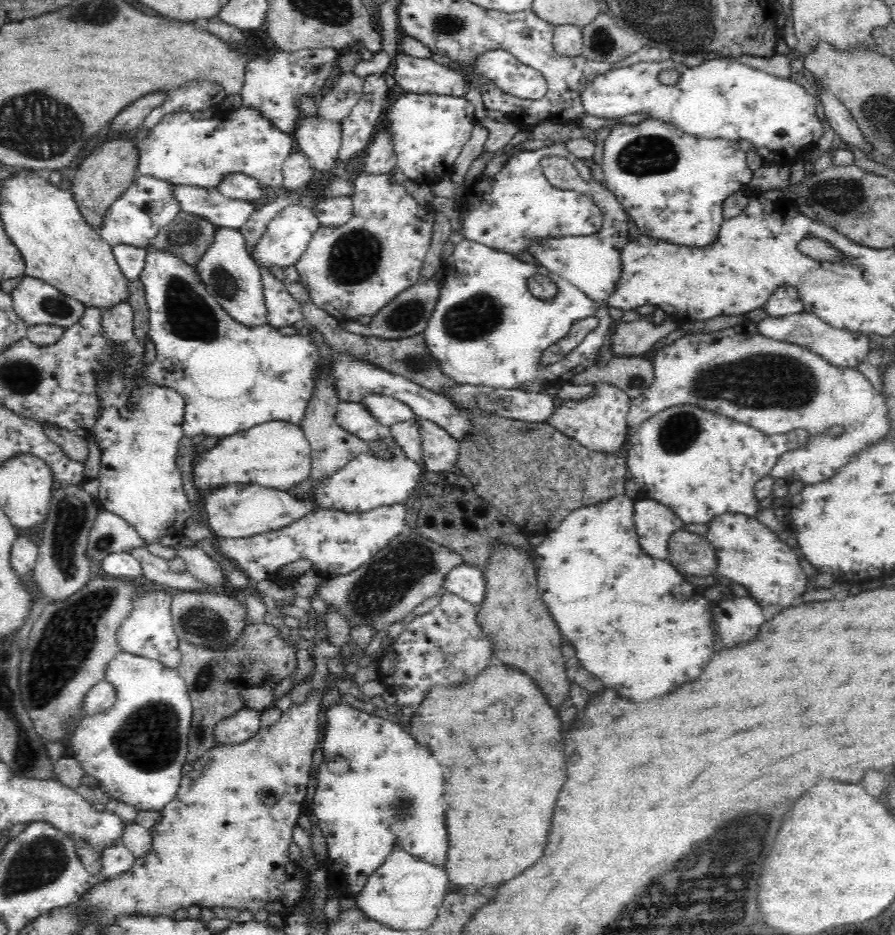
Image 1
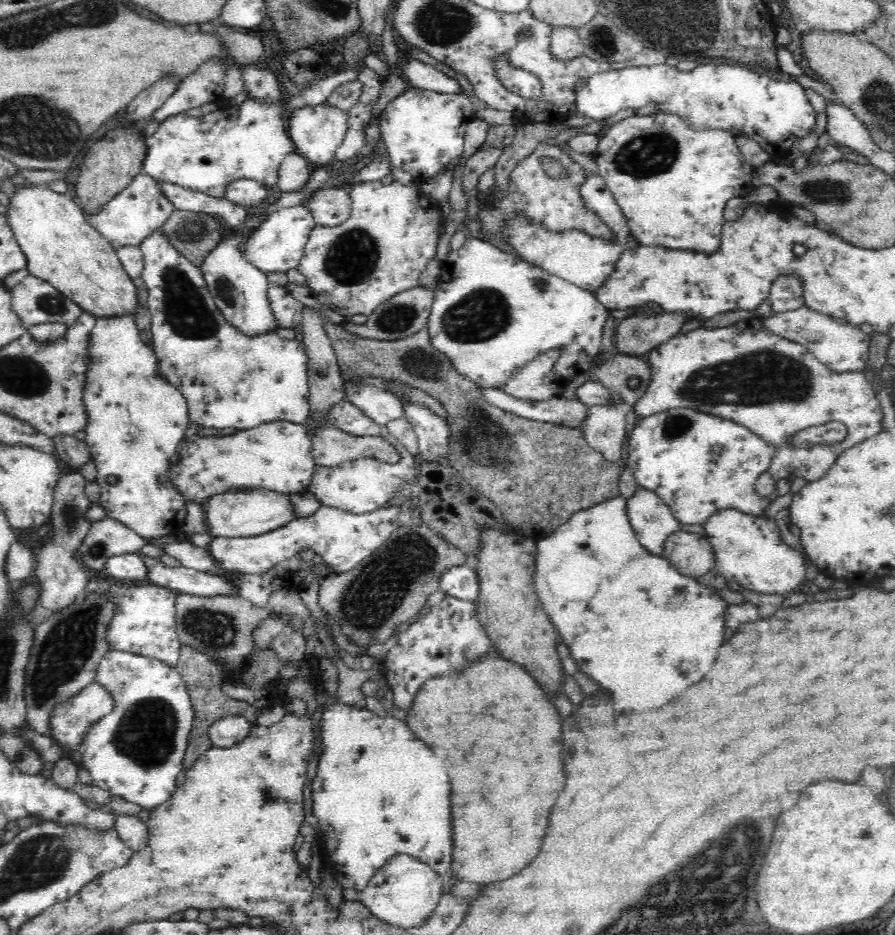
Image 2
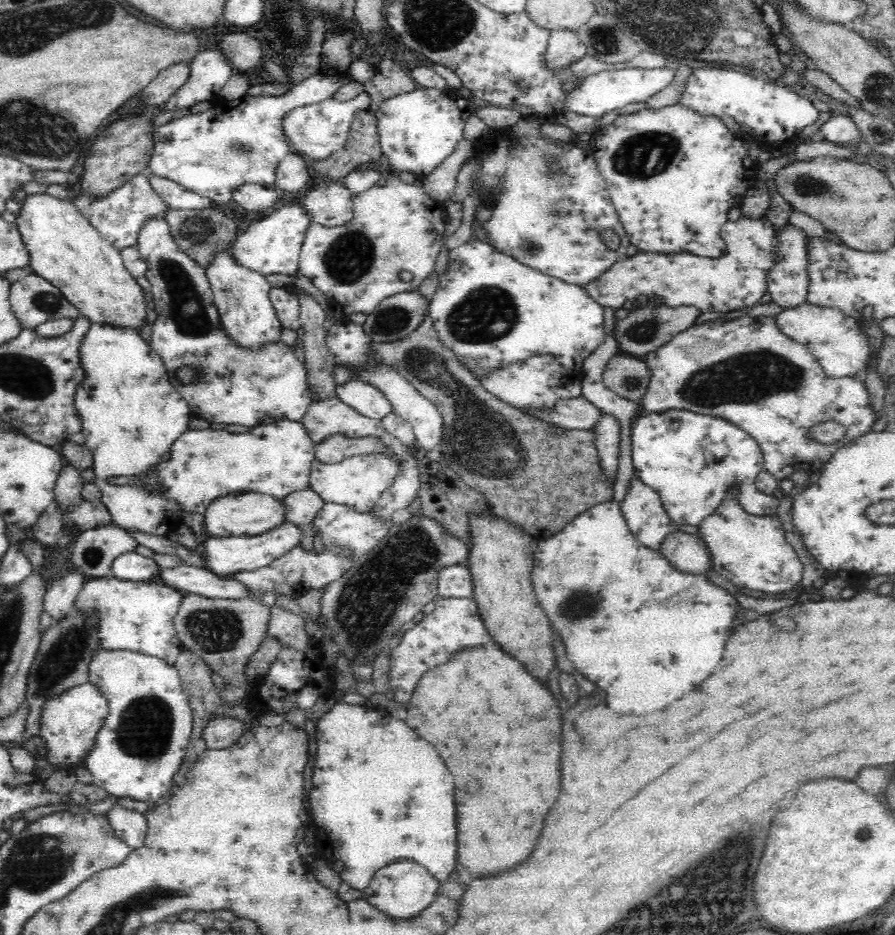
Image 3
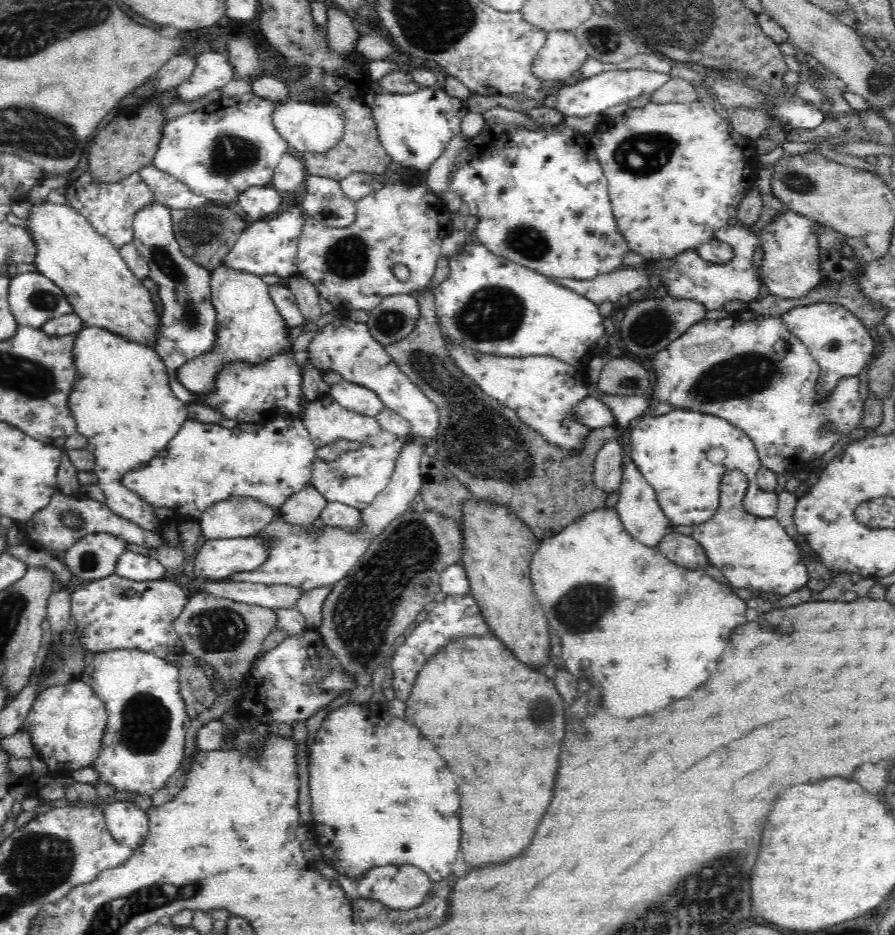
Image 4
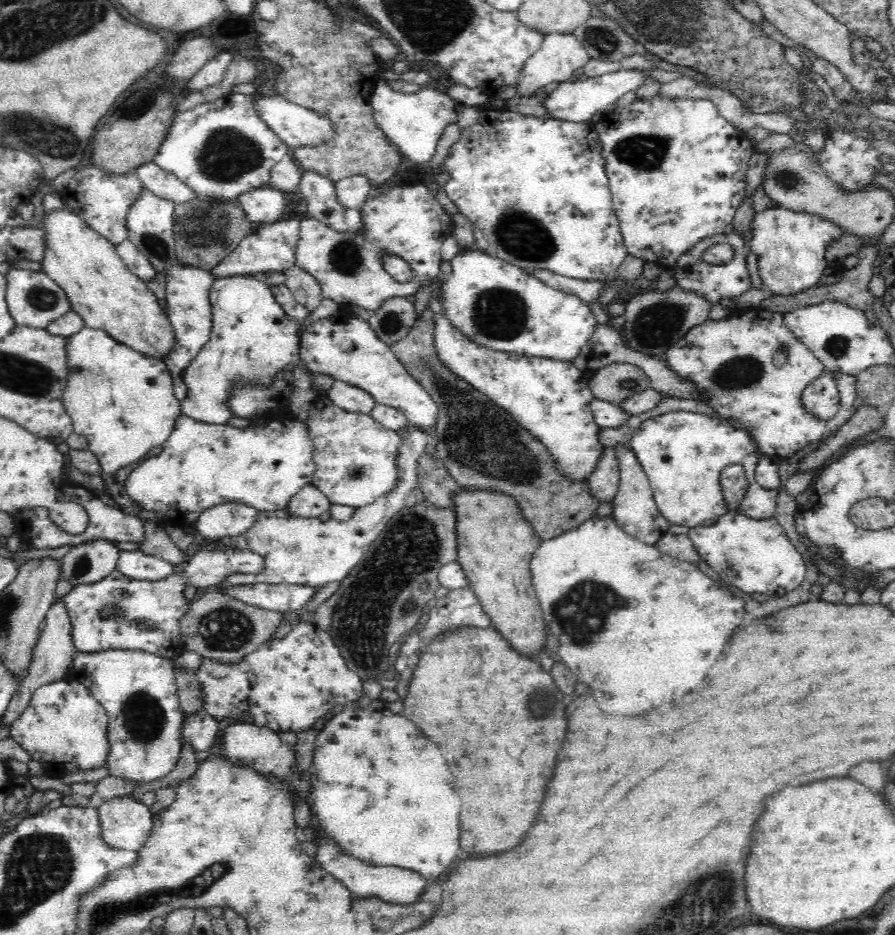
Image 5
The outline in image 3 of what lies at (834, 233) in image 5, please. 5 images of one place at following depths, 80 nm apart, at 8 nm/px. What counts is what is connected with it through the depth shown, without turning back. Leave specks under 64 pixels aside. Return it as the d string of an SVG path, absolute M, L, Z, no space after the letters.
M786 225L780 234L780 262L770 270L767 291L772 303L783 310L807 303L808 236L793 225Z

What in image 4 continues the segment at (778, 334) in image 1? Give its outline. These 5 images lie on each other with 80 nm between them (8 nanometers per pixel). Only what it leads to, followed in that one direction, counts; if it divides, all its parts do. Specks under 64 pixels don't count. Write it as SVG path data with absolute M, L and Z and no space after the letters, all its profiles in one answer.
M818 302L801 305L781 315L790 332L798 337L816 359L821 369L819 392L828 394L842 378L858 377L874 354L874 336L854 313L837 303Z

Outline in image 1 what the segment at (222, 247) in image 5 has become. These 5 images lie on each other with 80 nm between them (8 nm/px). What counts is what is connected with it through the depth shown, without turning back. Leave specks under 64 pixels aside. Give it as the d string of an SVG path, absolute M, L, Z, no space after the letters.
M180 211L174 222L153 238L147 250L174 254L188 265L195 266L214 243L216 228L204 217Z

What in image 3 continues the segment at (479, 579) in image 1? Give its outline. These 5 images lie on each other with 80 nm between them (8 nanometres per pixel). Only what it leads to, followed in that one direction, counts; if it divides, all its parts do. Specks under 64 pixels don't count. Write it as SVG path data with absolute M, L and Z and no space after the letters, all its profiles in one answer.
M469 565L443 567L437 576L437 589L440 597L470 598L473 596L474 583Z

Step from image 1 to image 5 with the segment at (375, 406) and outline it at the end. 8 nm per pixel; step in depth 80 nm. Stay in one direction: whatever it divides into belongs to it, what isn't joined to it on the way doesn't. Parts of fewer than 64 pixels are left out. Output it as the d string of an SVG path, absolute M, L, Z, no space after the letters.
M340 380L333 383L326 395L336 406L348 412L371 414L373 408L377 405L369 392Z

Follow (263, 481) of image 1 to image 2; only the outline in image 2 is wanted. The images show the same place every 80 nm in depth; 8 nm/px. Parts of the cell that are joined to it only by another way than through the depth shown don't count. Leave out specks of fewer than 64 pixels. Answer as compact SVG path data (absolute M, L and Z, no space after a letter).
M289 420L272 421L224 436L198 437L194 435L187 441L182 441L178 445L176 453L179 454L181 461L177 465L172 465L169 470L171 482L179 488L186 499L193 498L203 507L204 502L210 496L220 494L220 492L228 492L229 489L234 488L265 488L290 495L308 490L316 468L318 468L314 464L312 441L308 436L307 425L293 423Z

